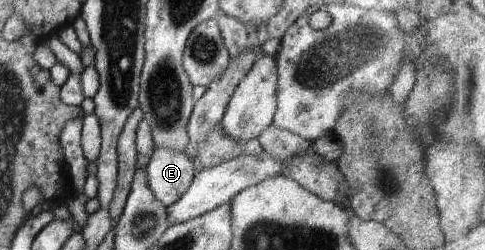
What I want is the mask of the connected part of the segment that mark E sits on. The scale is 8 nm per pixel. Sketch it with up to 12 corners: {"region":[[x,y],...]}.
{"region":[[154,150],[145,169],[151,193],[175,205],[196,173],[188,153]]}

